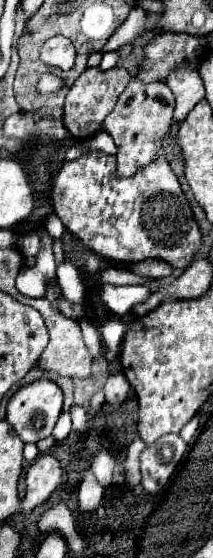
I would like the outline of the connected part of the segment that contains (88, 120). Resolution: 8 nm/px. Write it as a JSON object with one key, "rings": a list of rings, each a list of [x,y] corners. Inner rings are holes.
{"rings":[[[88,68],[68,90],[66,104],[64,104],[64,126],[76,140],[92,138],[92,134],[102,130],[104,118],[112,112],[118,96],[124,92],[126,84],[130,82],[130,74],[124,68],[112,68],[100,72],[98,68]]]}

